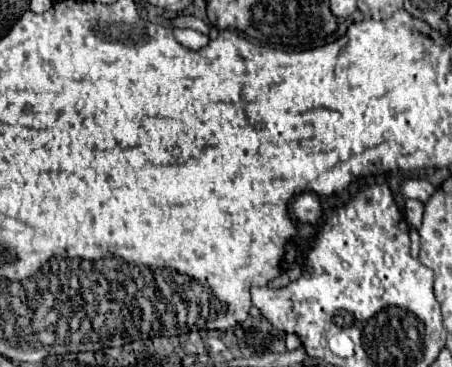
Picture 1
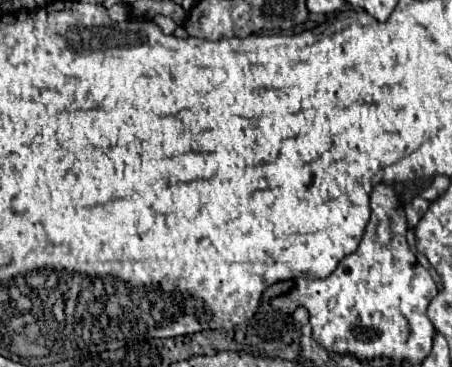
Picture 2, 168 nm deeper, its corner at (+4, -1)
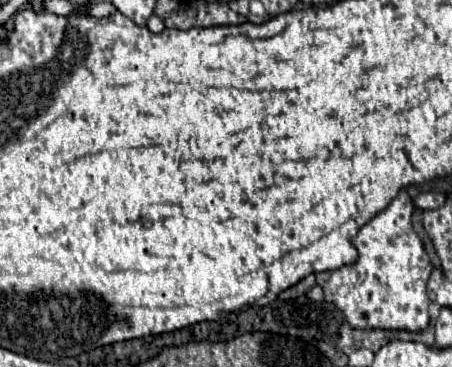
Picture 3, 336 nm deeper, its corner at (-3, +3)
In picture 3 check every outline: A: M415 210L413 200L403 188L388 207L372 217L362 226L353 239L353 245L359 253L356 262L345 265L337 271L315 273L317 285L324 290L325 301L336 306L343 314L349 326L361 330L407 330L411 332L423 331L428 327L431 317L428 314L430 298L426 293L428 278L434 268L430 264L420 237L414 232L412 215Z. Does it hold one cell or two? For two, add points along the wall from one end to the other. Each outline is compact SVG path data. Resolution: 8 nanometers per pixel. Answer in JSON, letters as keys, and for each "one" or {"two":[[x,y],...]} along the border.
{"A":"one"}

